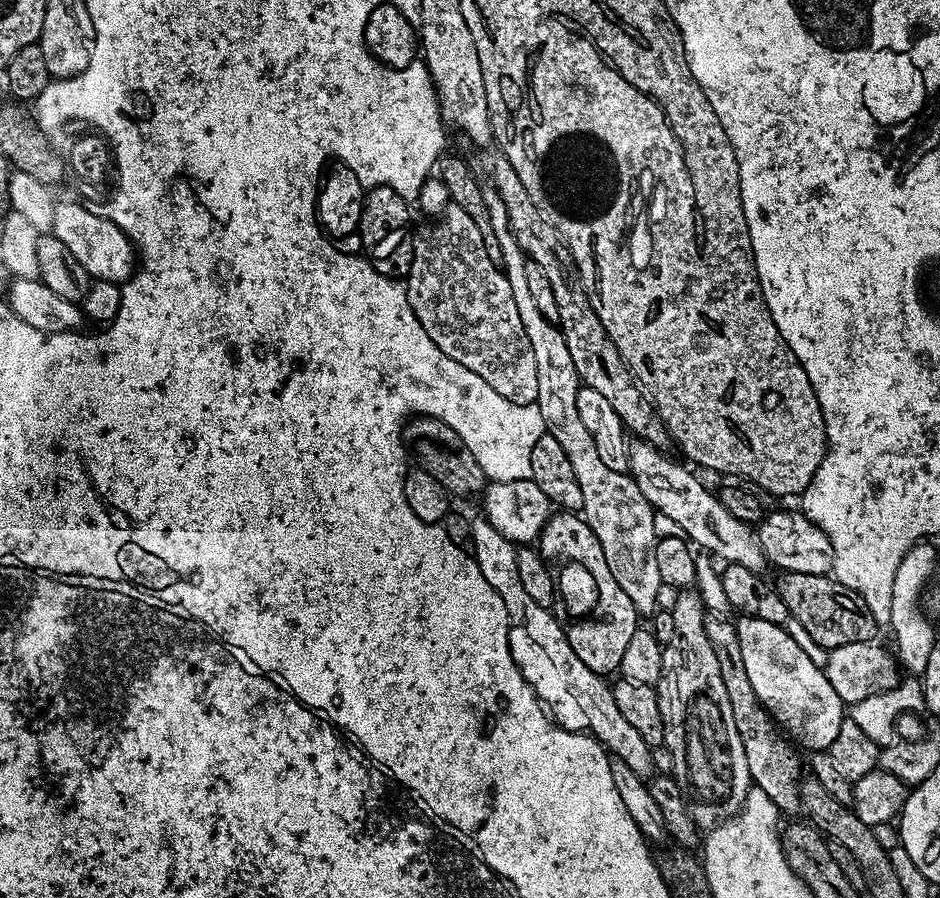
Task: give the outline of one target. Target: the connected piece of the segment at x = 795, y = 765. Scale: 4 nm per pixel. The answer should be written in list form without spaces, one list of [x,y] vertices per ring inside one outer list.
[[[712,614],[705,619],[704,625],[706,638],[710,638],[718,654],[718,666],[722,666],[722,682],[726,686],[726,695],[730,698],[730,706],[734,710],[734,726],[738,726],[738,738],[742,738],[752,784],[766,790],[766,798],[770,798],[770,802],[774,802],[774,806],[779,808],[781,813],[799,813],[802,771],[800,772],[800,760],[796,757],[797,749],[782,735],[781,729],[772,719],[771,713],[764,708],[746,676],[735,623],[727,615]]]

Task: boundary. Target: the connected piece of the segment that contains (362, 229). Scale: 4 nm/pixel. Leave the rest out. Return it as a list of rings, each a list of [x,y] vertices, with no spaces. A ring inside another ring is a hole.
[[[385,184],[365,191],[362,218],[358,231],[364,247],[363,255],[372,263],[374,270],[378,270],[378,274],[393,278],[404,278],[408,275],[410,262],[412,261],[412,237],[414,235],[412,212],[408,208],[411,208],[409,201],[404,200],[402,194],[398,194],[393,188]]]

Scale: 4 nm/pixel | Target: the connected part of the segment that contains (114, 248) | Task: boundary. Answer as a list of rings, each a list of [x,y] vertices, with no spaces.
[[[57,203],[55,205],[51,235],[56,236],[58,242],[62,242],[62,246],[66,246],[66,250],[70,250],[70,254],[74,254],[74,258],[78,258],[78,262],[82,262],[82,266],[87,270],[92,280],[108,280],[111,284],[119,285],[123,285],[125,280],[131,280],[138,264],[138,253],[132,239],[114,221],[94,214],[91,208],[83,203],[75,203]]]

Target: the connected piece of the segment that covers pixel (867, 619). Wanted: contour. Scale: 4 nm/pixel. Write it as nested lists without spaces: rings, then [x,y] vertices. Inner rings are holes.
[[[780,572],[778,578],[780,578],[780,581],[775,581],[774,587],[777,594],[782,598],[782,602],[786,602],[786,610],[789,617],[800,622],[803,629],[810,634],[810,637],[818,646],[825,650],[831,650],[849,645],[850,642],[866,642],[867,640],[875,641],[877,639],[876,631],[878,631],[878,625],[874,614],[870,614],[866,602],[861,596],[854,594],[854,590],[842,586],[842,582],[838,582],[831,575],[819,576],[818,574]]]

